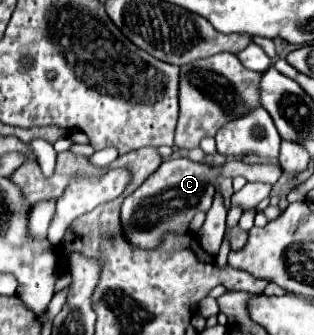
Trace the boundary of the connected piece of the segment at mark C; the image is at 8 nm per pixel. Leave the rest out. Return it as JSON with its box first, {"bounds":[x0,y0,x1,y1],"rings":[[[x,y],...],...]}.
{"bounds":[122,158,282,248],"rings":[[[170,158],[164,160],[162,166],[136,190],[132,192],[124,204],[122,204],[122,224],[124,224],[124,234],[128,236],[128,240],[132,240],[132,244],[138,244],[140,248],[156,248],[160,244],[160,236],[170,230],[170,232],[186,232],[190,220],[194,218],[196,212],[200,210],[208,210],[212,204],[212,196],[216,190],[216,178],[218,176],[244,176],[248,182],[268,182],[268,184],[276,184],[278,178],[282,176],[282,168],[276,164],[244,164],[238,160],[226,162],[218,168],[210,168],[208,164],[200,164],[200,162],[192,162],[188,158]]]}

